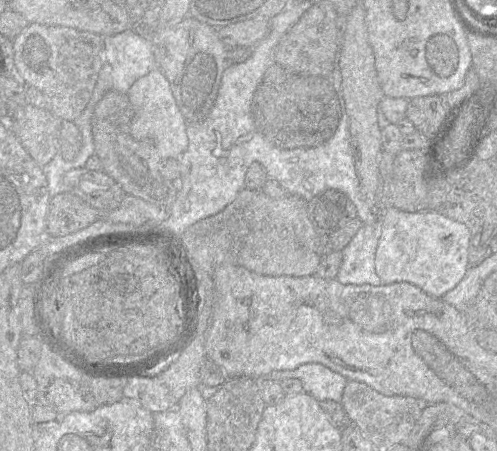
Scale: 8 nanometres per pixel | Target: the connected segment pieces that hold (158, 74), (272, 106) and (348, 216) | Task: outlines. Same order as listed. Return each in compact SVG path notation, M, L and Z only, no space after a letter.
M159 68L137 79L127 92L133 109L130 133L136 140L154 143L162 159L178 159L188 146L187 123L177 106L170 83Z
M277 64L270 66L251 102L258 132L280 149L312 148L324 144L336 132L341 107L329 77L288 73Z
M328 189L308 202L308 216L320 235L331 235L357 217L357 209L342 191Z

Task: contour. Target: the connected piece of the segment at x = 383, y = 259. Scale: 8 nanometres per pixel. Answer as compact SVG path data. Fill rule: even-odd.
M380 208L380 237L375 270L382 284L408 282L427 294L441 298L464 278L468 268L469 228L437 211L410 213L397 208Z

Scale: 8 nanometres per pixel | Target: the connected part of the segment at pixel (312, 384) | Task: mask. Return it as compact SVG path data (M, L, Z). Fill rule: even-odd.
M319 363L303 364L293 370L273 371L256 380L281 382L287 378L299 379L303 385L303 392L308 393L318 402L332 400L340 404L348 382L341 374Z

